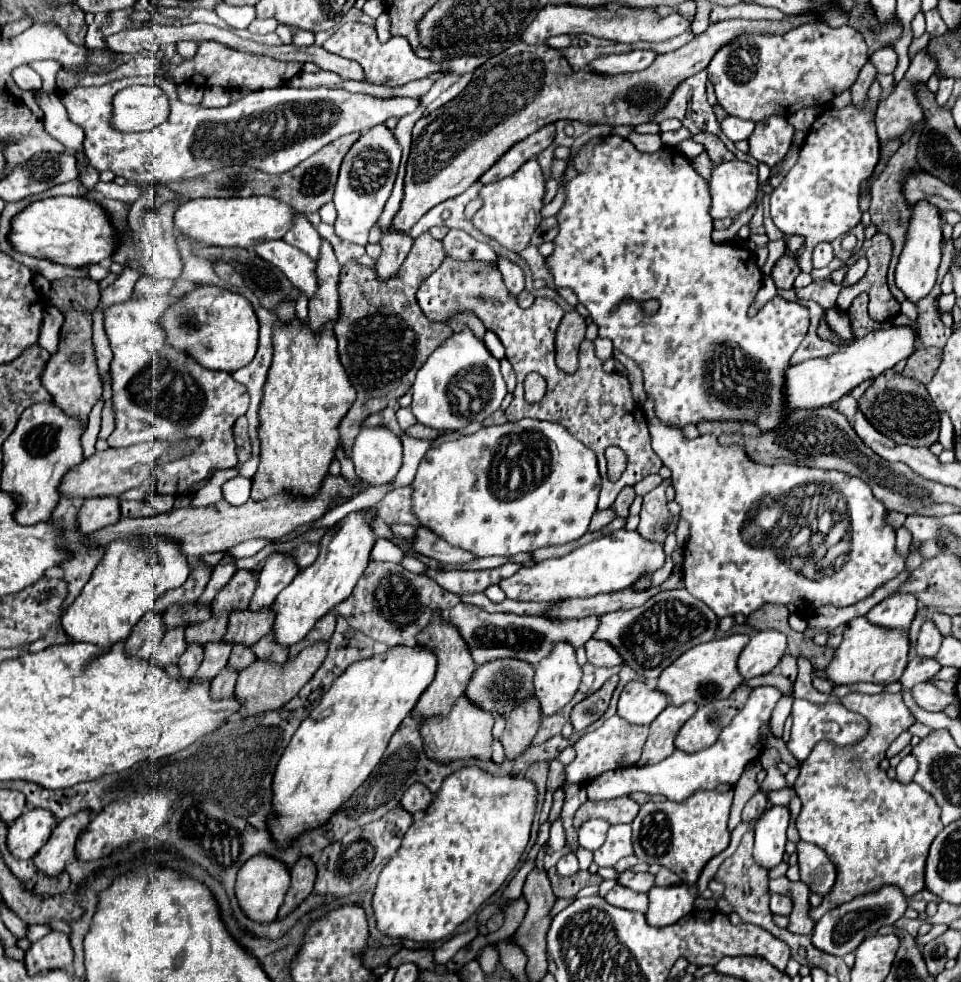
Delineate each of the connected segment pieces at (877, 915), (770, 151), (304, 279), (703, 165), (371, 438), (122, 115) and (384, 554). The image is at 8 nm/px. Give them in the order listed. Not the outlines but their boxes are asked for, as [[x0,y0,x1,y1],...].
[[813,886,907,956],[749,116,793,166],[255,240,319,300],[691,152,713,180],[351,426,401,486],[113,86,169,132],[370,538,404,563]]

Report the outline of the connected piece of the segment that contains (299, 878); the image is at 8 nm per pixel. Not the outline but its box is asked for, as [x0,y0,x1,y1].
[279,858,317,920]

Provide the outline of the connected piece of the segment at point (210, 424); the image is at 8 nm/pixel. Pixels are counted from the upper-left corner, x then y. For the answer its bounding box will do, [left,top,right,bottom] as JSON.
[105,296,249,496]

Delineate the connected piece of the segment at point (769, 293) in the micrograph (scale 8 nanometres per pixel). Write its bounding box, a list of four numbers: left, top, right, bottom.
[751,278,777,312]

